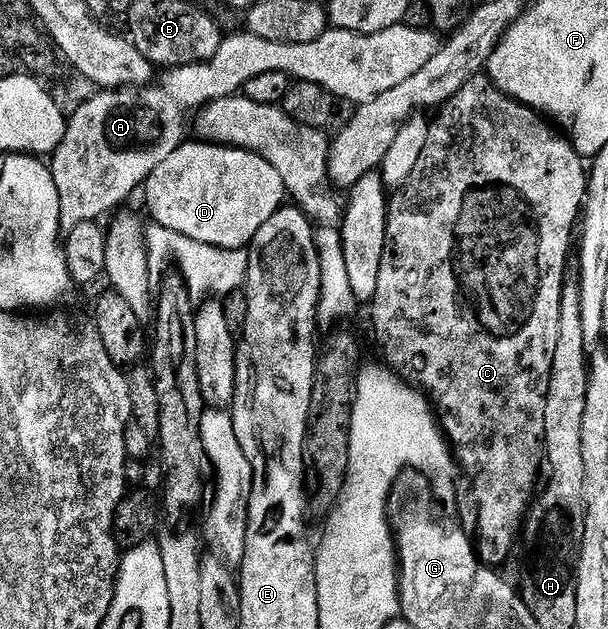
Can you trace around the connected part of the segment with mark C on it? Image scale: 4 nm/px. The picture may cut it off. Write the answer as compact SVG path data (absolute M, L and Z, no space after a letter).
M488 74L471 77L471 81L467 81L455 97L444 103L436 115L437 120L434 118L429 124L427 146L423 148L423 157L419 157L419 165L415 165L409 180L389 203L387 245L383 249L383 266L379 268L379 286L371 304L373 331L377 334L377 343L385 354L384 362L389 370L410 387L424 392L435 408L439 426L459 468L455 492L460 526L471 533L478 559L497 569L500 563L508 561L513 546L519 543L523 524L539 491L537 478L543 475L547 389L551 385L551 365L555 361L555 345L559 341L561 298L567 282L565 266L569 263L569 246L575 243L573 226L576 223L578 226L589 194L589 171L586 160L560 130L554 129L538 112L518 99L503 94L490 81Z

